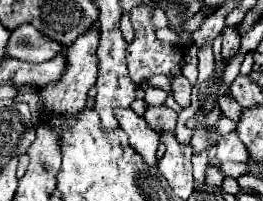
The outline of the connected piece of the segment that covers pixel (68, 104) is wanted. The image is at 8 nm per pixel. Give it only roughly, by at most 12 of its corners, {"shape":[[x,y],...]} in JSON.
{"shape":[[98,23],[66,47],[66,71],[42,87],[48,115],[78,113],[98,77]]}

